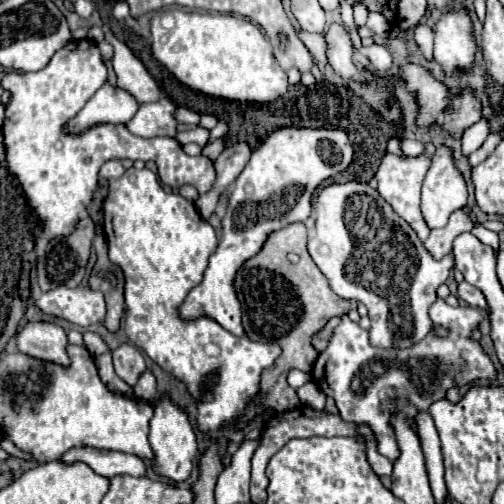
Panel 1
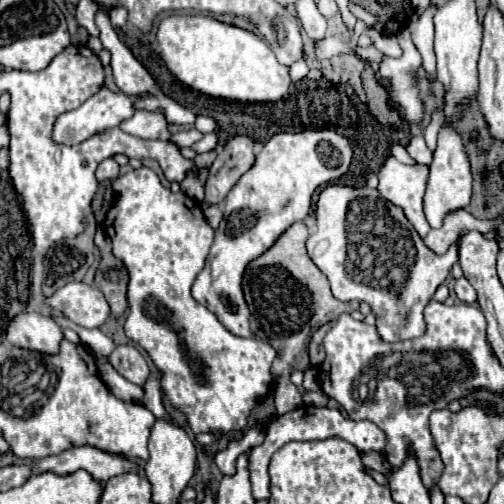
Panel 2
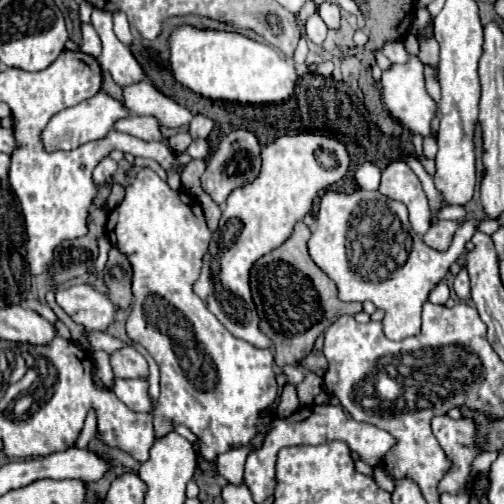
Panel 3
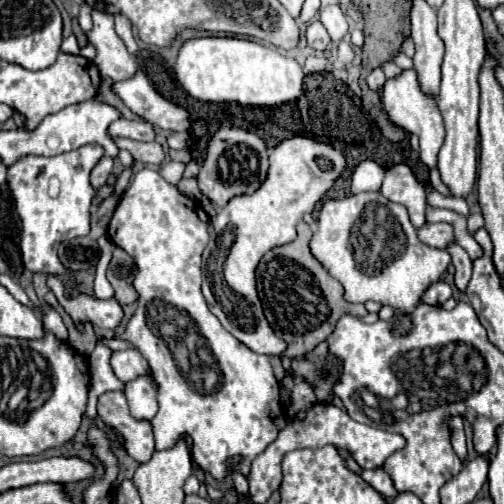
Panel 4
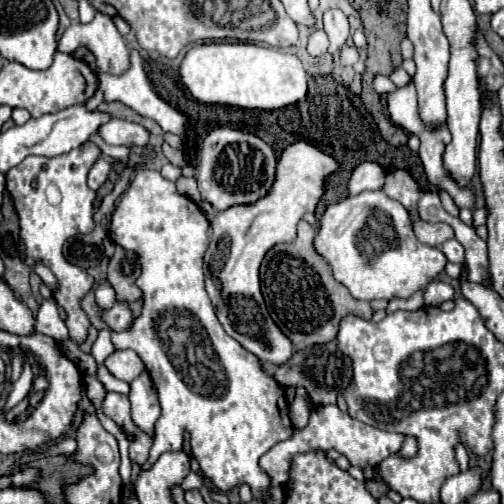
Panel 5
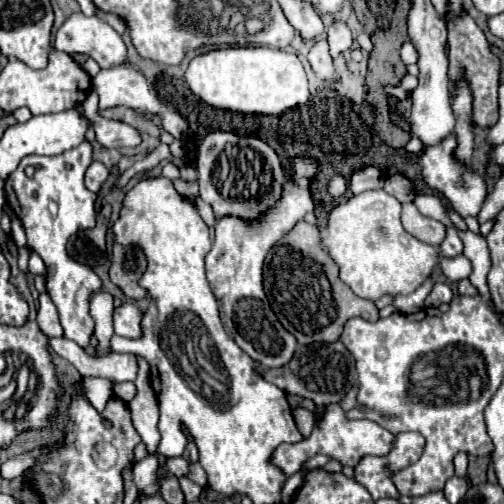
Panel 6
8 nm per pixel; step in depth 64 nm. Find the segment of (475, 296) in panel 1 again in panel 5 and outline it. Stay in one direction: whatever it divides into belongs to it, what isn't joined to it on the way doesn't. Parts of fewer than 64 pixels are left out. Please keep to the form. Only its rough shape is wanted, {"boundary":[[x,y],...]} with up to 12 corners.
{"boundary":[[456,238],[446,240],[440,250],[448,262],[464,264],[464,248]]}

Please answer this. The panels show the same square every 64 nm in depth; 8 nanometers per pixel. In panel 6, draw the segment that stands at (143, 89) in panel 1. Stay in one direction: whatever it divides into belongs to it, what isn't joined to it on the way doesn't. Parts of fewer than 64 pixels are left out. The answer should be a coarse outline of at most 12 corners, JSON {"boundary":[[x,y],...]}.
{"boundary":[[74,12],[54,48],[86,54],[100,68],[126,60],[122,36],[100,18]]}

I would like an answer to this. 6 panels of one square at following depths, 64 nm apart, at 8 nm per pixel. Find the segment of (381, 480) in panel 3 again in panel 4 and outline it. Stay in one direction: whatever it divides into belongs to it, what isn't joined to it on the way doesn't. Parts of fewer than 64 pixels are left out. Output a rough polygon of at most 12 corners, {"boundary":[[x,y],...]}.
{"boundary":[[382,468],[358,472],[364,482],[384,498],[398,496],[394,484]]}

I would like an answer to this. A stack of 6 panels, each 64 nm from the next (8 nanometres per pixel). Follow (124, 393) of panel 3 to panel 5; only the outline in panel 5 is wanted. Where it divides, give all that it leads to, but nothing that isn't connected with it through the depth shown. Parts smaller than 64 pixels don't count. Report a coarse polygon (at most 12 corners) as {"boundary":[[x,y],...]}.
{"boundary":[[148,372],[130,386],[132,420],[154,438],[160,404]]}

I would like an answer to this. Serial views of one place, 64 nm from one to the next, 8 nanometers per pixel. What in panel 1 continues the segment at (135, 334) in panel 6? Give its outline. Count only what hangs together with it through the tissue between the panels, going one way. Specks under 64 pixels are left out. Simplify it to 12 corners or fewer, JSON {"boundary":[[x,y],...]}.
{"boundary":[[88,286],[54,288],[36,300],[42,312],[76,326],[104,320],[106,304]]}

